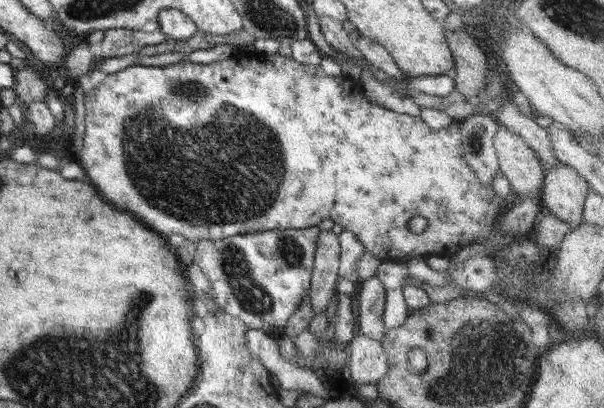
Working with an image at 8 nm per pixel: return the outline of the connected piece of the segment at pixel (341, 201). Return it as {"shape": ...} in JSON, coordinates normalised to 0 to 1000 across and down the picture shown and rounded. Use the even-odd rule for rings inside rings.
{"shape":[[[417,123],[351,157],[306,150],[273,164],[215,162],[175,184],[157,218],[142,225],[139,255],[142,321],[134,338],[136,358],[129,377],[139,417],[146,422],[146,436],[192,510],[219,520],[238,539],[248,564],[275,583],[306,578],[325,598],[331,588],[358,591],[401,571],[525,556],[536,539],[550,539],[570,564],[584,569],[603,603],[604,620],[621,625],[629,637],[657,632],[662,640],[679,627],[710,632],[715,625],[747,632],[755,618],[785,596],[788,583],[806,581],[821,559],[828,515],[841,498],[834,495],[815,453],[805,461],[772,397],[758,297],[725,319],[712,314],[694,284],[652,275],[616,255],[601,233],[591,196],[573,186],[543,186],[530,159],[497,157],[483,140],[467,137],[460,127],[442,135]],[[692,529],[709,542],[709,554],[695,576],[682,574],[675,554],[680,534]]]}

